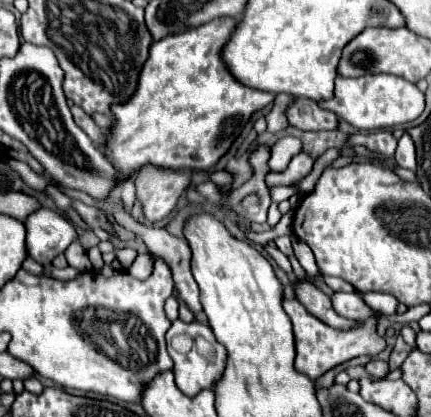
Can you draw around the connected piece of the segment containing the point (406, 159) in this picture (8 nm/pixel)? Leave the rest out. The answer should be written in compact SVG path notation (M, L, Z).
M403 134L395 152L395 160L401 168L409 168L415 170L415 144L411 140L409 134Z

